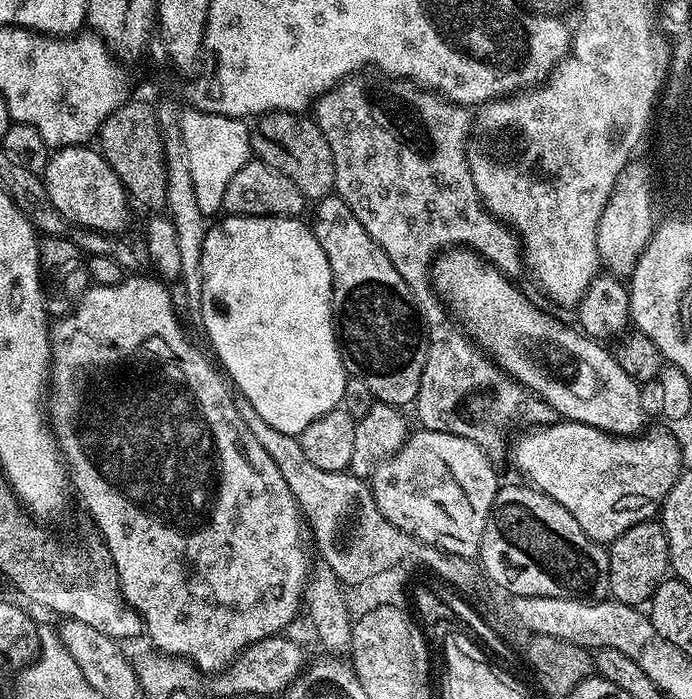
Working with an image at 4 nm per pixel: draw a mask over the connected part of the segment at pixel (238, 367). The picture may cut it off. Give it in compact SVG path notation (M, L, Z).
M225 215L223 219L221 224L212 224L207 229L205 245L202 246L201 270L204 281L202 282L199 323L204 323L204 332L208 335L213 350L216 351L215 359L219 367L223 369L227 379L234 387L250 402L250 406L254 406L254 410L258 410L258 414L262 414L262 418L270 426L274 426L274 430L282 430L282 434L299 437L300 432L306 430L310 422L314 422L314 418L322 418L322 414L341 407L343 391L349 378L348 370L344 367L342 344L338 339L338 329L332 314L332 275L330 274L330 262L326 258L326 250L318 246L318 238L314 238L311 227L300 218Z

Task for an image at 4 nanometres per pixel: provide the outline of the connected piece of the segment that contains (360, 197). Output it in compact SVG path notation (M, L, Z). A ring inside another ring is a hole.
M383 74L368 75L349 76L314 101L316 125L322 130L326 142L330 142L330 154L334 154L335 195L341 196L346 206L354 210L354 218L358 218L366 234L382 246L386 258L390 258L394 270L402 274L406 286L410 286L414 294L420 323L428 338L426 362L422 366L422 378L414 401L416 416L420 419L419 427L425 432L445 432L470 438L488 457L500 462L510 448L508 427L511 424L546 428L557 423L556 411L554 406L538 398L530 389L523 388L515 378L507 376L476 347L468 333L450 315L435 288L430 286L430 277L432 261L441 250L453 246L472 249L505 274L521 271L520 238L507 224L484 210L478 190L470 178L467 151L470 129L474 124L473 113L465 105L454 104L410 80Z

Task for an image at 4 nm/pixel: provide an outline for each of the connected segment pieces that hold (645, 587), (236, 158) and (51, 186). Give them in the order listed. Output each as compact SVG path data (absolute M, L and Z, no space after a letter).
M651 519L630 526L630 530L623 532L608 548L608 565L611 599L633 606L647 605L670 572L668 539L663 524Z
M188 106L179 113L181 142L184 147L184 156L189 164L190 176L193 178L195 199L205 218L223 209L226 198L226 182L242 170L250 159L249 149L246 147L246 128L238 122L237 117L223 116L203 112Z
M74 144L71 148L57 148L49 155L48 165L42 174L46 194L50 202L64 216L69 225L77 228L120 234L128 224L128 204L130 197L124 184L119 180L118 174L111 168L110 162L100 150L92 146Z

